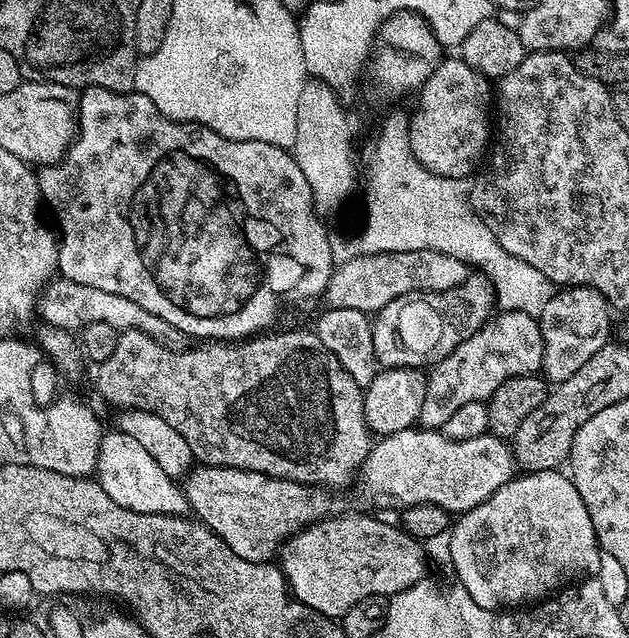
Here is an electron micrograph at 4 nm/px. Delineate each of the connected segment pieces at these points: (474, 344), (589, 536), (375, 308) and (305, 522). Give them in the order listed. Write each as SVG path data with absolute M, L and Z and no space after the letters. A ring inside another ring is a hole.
M501 311L493 315L470 338L466 338L446 358L431 365L427 373L426 398L422 402L419 427L443 429L444 423L466 402L487 401L502 386L504 380L515 376L531 376L544 367L544 338L537 317L522 312Z
M553 470L551 472L529 472L527 474L517 475L515 478L507 480L489 500L463 513L463 515L457 519L460 521L458 521L457 524L455 521L455 523L451 525L450 535L446 540L448 560L450 561L450 565L452 564L453 570L456 571L455 579L470 594L470 598L474 598L474 602L478 602L478 606L489 610L496 610L496 607L501 604L499 607L501 609L515 609L535 597L545 595L547 589L562 587L564 585L575 585L585 578L596 578L598 576L600 555L602 553L600 541L596 539L596 531L590 522L590 514L578 494L578 490L573 486L571 479L569 479L565 473L563 476L562 473L563 471Z
M434 250L379 252L373 256L356 254L353 257L333 267L326 293L327 307L375 314L394 302L394 298L410 296L413 292L449 292L467 282L470 275L469 265Z
M196 466L187 473L182 489L195 519L226 542L238 558L268 562L289 536L329 515L329 493L319 486L279 480L241 468Z

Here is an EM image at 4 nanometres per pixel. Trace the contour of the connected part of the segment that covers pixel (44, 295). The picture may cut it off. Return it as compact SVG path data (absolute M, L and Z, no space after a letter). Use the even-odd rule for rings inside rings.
M64 277L51 279L39 293L39 319L59 329L78 332L90 322L110 322L110 326L127 330L133 328L139 332L146 332L161 340L168 347L179 345L182 334L170 322L158 318L158 314L150 314L150 310L142 310L138 302L130 302L130 298L122 298L122 294L110 294L109 291L99 290L98 287L85 286L82 283L70 282Z

